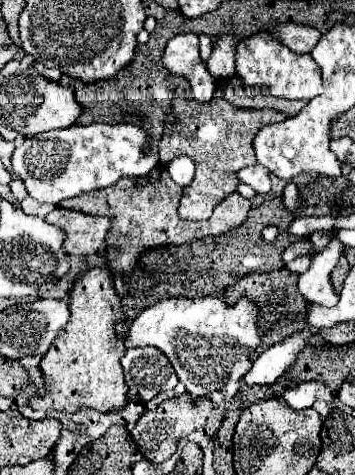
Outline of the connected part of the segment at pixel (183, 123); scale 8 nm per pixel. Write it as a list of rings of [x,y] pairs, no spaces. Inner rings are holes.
[[[173,99],[173,107],[167,115],[165,121],[165,133],[161,139],[161,151],[159,159],[161,163],[171,161],[177,155],[187,155],[195,161],[197,165],[197,175],[189,187],[183,189],[183,199],[179,205],[179,217],[181,219],[207,219],[213,207],[229,193],[235,191],[237,187],[237,177],[235,171],[255,165],[253,157],[253,137],[261,125],[277,123],[287,119],[285,115],[273,111],[273,109],[263,109],[263,111],[253,111],[253,109],[233,109],[227,101],[213,99],[209,103],[199,103],[193,99]]]

